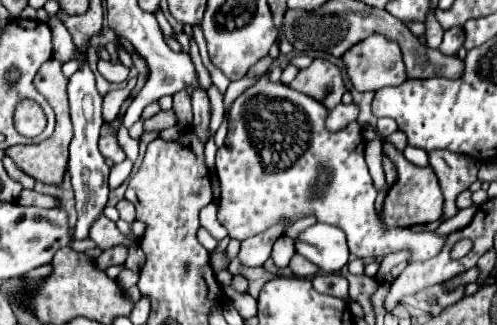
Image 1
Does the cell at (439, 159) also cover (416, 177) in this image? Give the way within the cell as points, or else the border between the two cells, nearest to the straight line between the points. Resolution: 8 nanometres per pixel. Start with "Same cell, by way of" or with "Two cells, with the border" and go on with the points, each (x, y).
Two cells, with the border (429, 165), (433, 168), (433, 171), (436, 173), (436, 176), (438, 177), (438, 182), (444, 197), (442, 217)

